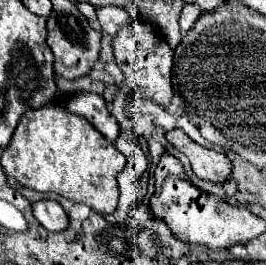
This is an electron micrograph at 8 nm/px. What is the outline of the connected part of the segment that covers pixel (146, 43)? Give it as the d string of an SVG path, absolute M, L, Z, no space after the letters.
M141 20L127 22L125 28L117 32L111 40L115 64L123 70L125 82L119 84L119 92L115 94L113 102L109 104L109 112L117 118L119 122L119 136L115 140L115 148L127 158L127 166L119 172L117 182L119 182L119 206L111 216L105 216L105 220L123 220L127 218L129 210L139 202L139 186L145 170L149 168L149 162L137 144L139 136L151 134L153 132L153 122L149 116L143 116L137 112L139 102L155 102L157 106L165 108L171 98L173 98L173 88L171 88L171 66L173 66L173 50L161 36L161 30L153 24L141 24Z

